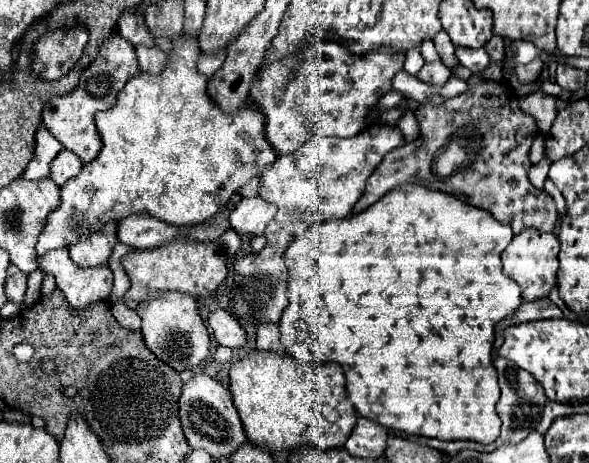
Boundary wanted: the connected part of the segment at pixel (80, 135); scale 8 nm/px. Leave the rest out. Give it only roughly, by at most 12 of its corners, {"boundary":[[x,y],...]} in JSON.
{"boundary":[[116,33],[72,93],[42,109],[44,127],[82,163],[102,149],[94,115],[138,73]]}

